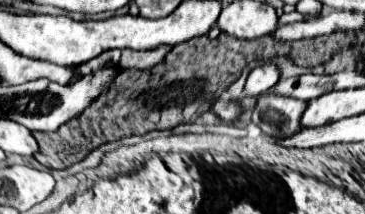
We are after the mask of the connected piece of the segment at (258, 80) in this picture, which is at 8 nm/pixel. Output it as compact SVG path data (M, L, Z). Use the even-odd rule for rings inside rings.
M263 65L257 67L249 73L247 83L245 83L245 93L247 95L261 95L265 93L269 87L273 87L279 81L279 71L273 65Z

